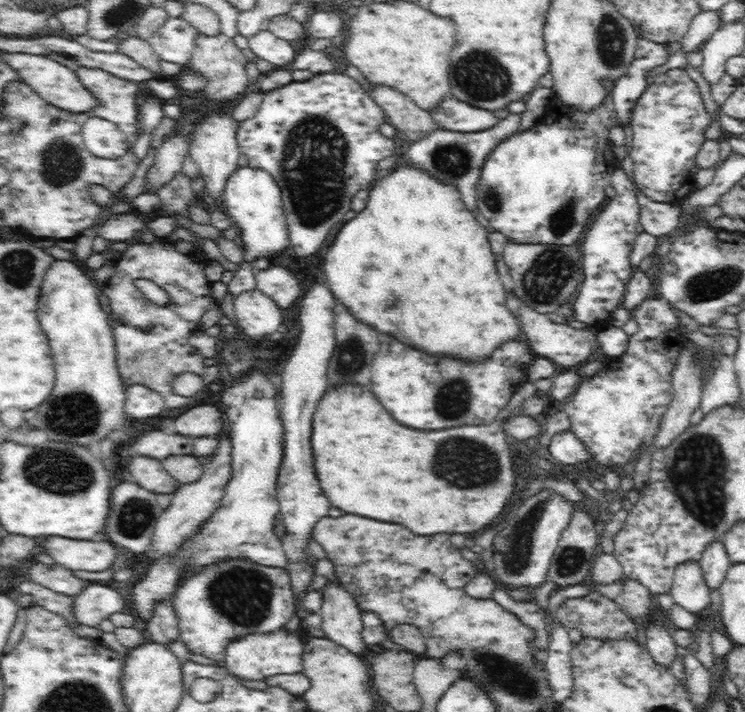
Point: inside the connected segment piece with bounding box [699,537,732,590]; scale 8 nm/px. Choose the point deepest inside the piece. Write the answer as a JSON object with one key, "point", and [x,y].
{"point":[715,561]}

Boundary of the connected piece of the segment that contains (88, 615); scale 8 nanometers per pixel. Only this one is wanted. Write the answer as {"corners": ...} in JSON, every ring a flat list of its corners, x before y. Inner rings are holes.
{"corners":[[89,582,78,596,74,599,75,616,77,620,88,626,96,627,104,618,108,618,114,612,123,612,124,599,122,590,112,588,108,582]]}

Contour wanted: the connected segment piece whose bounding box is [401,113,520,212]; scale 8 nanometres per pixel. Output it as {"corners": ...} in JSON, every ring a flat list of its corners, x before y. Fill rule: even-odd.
{"corners":[[510,113,506,118,500,119,494,126,476,132,454,132,442,129,430,129,418,137,412,144,408,144,406,152,401,156,403,162,411,166,418,165,424,171,432,173,434,177,456,186,460,191,460,198,466,208,473,212,477,206,477,184,484,159,500,141,510,134,520,130,519,114]]}

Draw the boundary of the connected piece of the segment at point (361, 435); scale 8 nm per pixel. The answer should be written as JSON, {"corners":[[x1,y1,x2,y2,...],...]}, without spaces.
{"corners":[[342,384,342,386,328,386,322,397,318,398,312,414,312,436,310,436,310,447,314,455,314,470,320,489,328,498,332,506,336,506,350,515,360,515,369,519,379,520,385,523,404,524,417,535,436,535,445,532,476,532,490,522,494,522,506,508,506,502,510,502,510,496,516,490,516,476,512,468,512,454,510,448,506,450,506,433,504,422,496,418,496,422,490,425,460,426,448,428,443,431,416,431,402,424,396,424,396,420,385,410,380,399,373,394,368,387,357,386,357,384]]}

